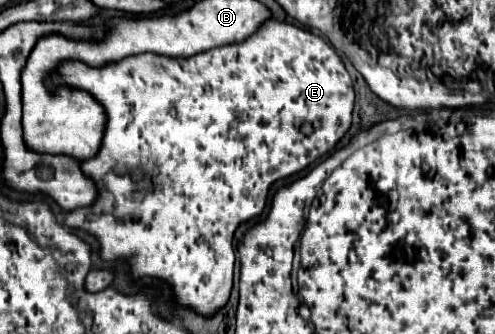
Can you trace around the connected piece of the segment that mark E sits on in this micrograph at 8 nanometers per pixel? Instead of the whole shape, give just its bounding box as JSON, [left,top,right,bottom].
[47,19,355,315]

